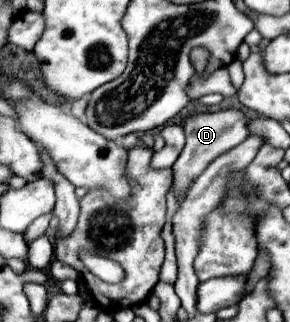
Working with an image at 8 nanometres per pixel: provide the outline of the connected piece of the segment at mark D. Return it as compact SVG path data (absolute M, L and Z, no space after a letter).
M236 108L230 110L220 110L214 114L196 114L194 118L190 118L184 126L184 134L186 134L186 146L180 154L180 158L176 160L176 164L172 166L174 178L172 178L172 192L176 202L180 202L186 196L186 190L196 182L196 176L200 176L200 172L204 172L204 168L208 168L208 164L224 154L226 150L238 146L242 140L246 140L250 136L250 118Z

